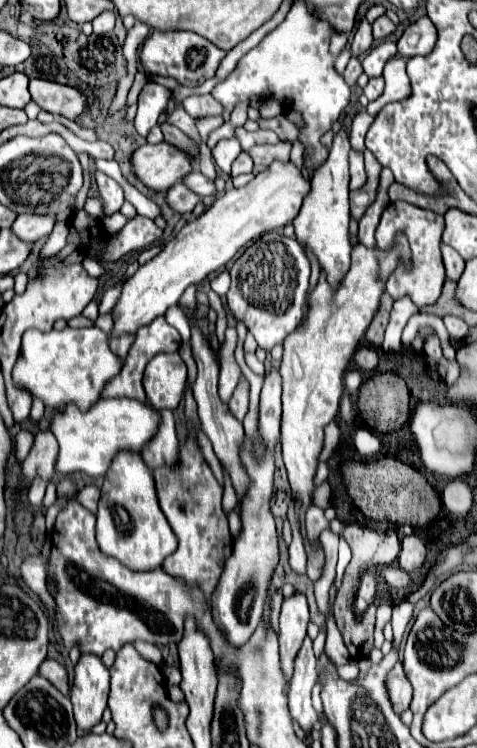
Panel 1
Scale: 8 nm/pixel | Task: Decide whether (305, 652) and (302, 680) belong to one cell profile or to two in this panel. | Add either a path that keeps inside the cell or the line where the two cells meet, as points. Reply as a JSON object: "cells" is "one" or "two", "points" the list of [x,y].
{"cells":"one","points":[[301,680]]}

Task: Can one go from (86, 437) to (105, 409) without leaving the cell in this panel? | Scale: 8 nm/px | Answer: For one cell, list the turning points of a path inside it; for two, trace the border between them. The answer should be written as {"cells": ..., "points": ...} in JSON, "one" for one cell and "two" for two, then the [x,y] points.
{"cells":"one","points":[[88,420]]}

